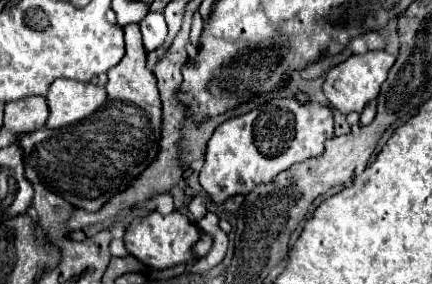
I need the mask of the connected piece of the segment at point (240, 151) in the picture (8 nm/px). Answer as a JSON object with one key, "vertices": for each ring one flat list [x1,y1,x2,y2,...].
{"vertices":[[274,97,266,101,260,109,254,109,240,117,226,119,216,127,214,135,208,141,206,163,200,171,200,185,206,189,206,193,214,203,222,205,232,195,238,193,246,195,256,185,270,183,278,173,290,169,294,163,300,163,310,157,318,157,324,151,324,143,332,137,334,137,334,119,326,103,316,103,316,101,300,103,296,97]]}

